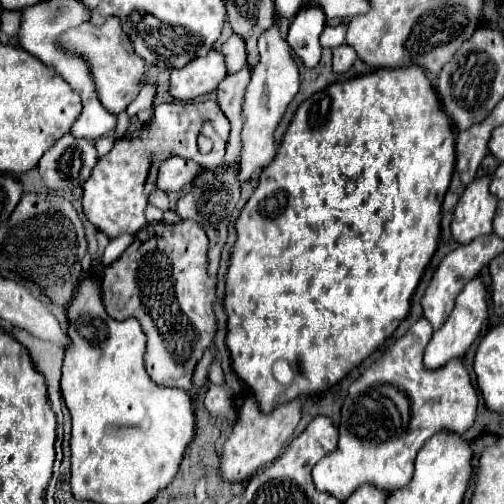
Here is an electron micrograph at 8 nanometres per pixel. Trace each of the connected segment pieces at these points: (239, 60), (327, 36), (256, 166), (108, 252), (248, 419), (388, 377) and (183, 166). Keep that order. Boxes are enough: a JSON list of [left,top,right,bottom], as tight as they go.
[[221,35,247,73],[321,25,345,47],[237,21,299,185],[103,235,133,265],[221,397,301,483],[313,317,477,501],[157,157,203,193]]

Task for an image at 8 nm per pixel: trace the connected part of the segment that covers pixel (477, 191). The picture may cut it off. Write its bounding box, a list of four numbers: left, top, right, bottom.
[451,175,499,245]

